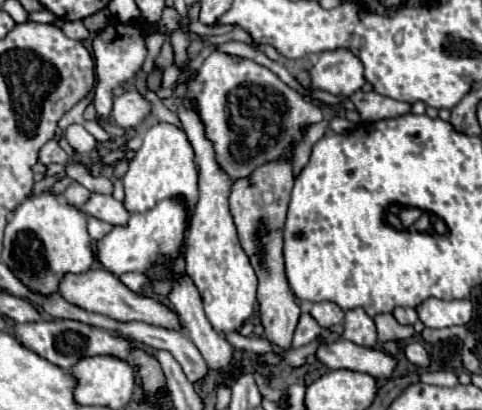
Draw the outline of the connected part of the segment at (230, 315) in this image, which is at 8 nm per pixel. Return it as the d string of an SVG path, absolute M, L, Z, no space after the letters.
M179 84L175 96L165 100L165 106L173 110L183 130L195 150L195 158L199 164L199 202L189 226L189 246L187 246L187 276L195 284L195 288L201 294L203 310L207 314L207 320L219 334L235 332L239 330L253 314L255 308L255 296L257 296L257 276L255 270L243 252L237 230L233 224L233 218L229 214L229 192L231 192L231 180L225 172L219 170L219 164L215 162L213 144L205 138L203 124L199 122L197 112L193 106L183 100L185 86Z

